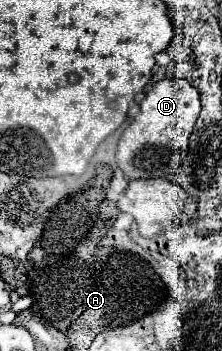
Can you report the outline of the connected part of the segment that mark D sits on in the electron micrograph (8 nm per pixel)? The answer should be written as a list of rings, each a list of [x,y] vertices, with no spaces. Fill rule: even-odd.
[[[163,79],[153,85],[139,105],[139,113],[123,131],[117,145],[117,165],[127,179],[169,177],[175,173],[189,149],[189,135],[201,111],[199,91],[187,79]],[[145,163],[145,175],[143,175]]]

